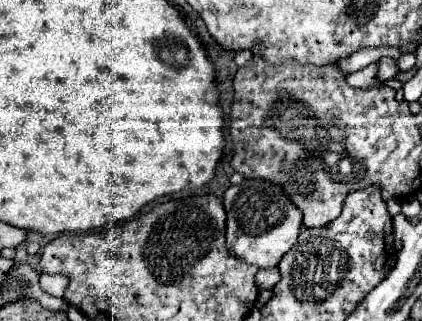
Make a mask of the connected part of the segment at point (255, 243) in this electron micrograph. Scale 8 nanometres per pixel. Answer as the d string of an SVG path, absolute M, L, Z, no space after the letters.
M244 178L240 184L230 186L224 192L224 208L228 214L226 222L226 246L228 250L258 268L274 268L282 256L294 246L300 228L302 212L284 194L278 184L264 178Z

